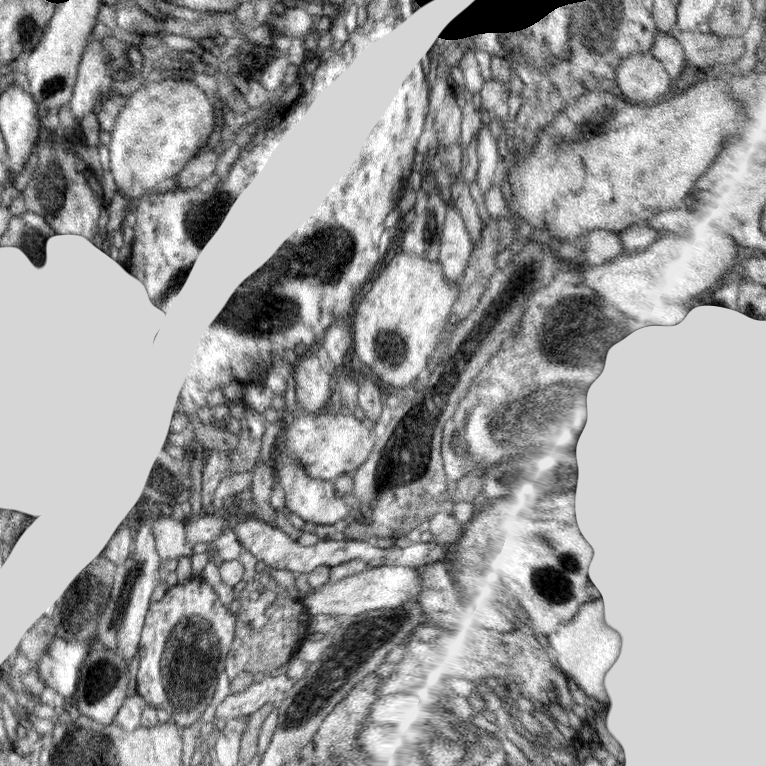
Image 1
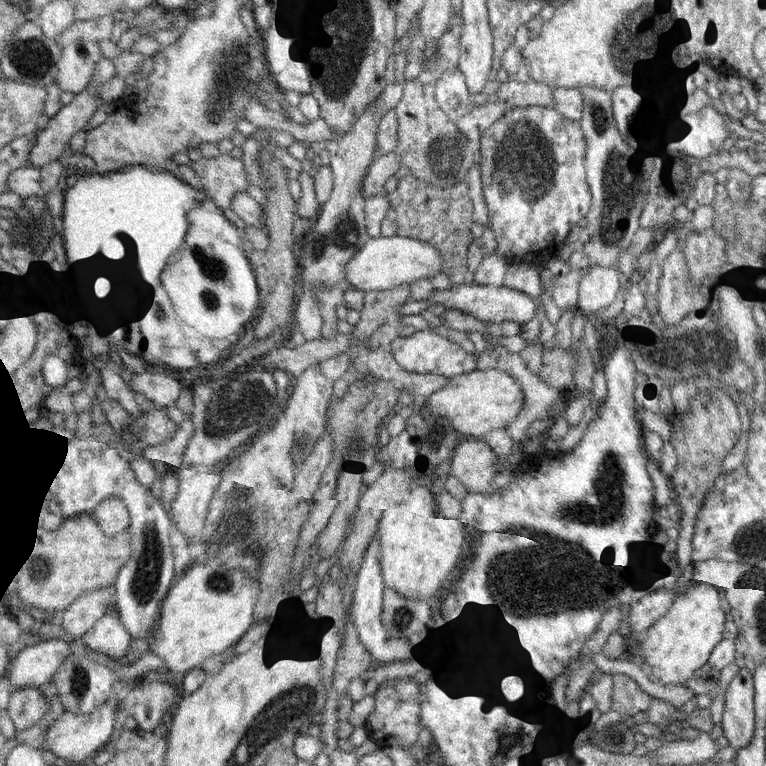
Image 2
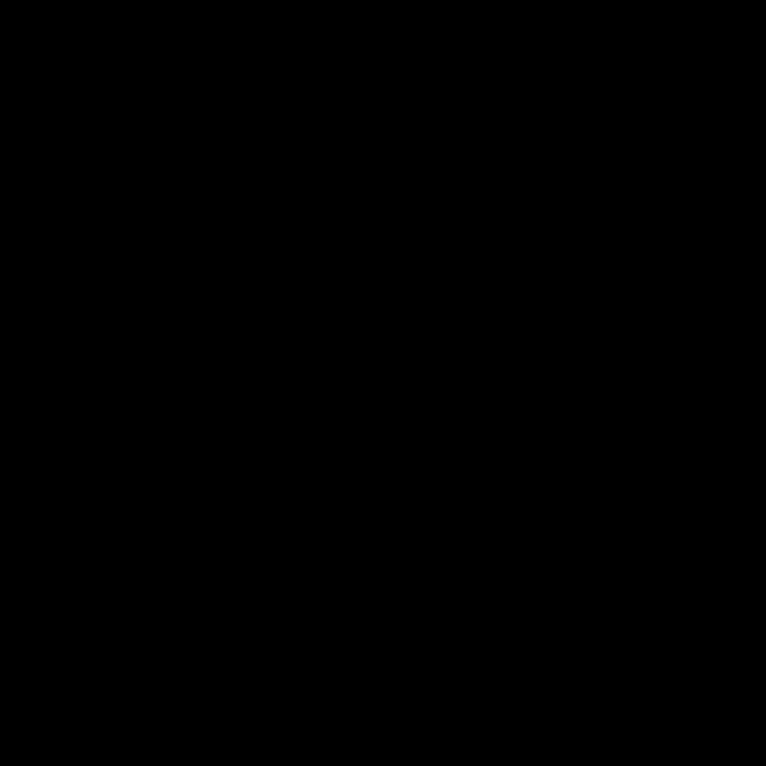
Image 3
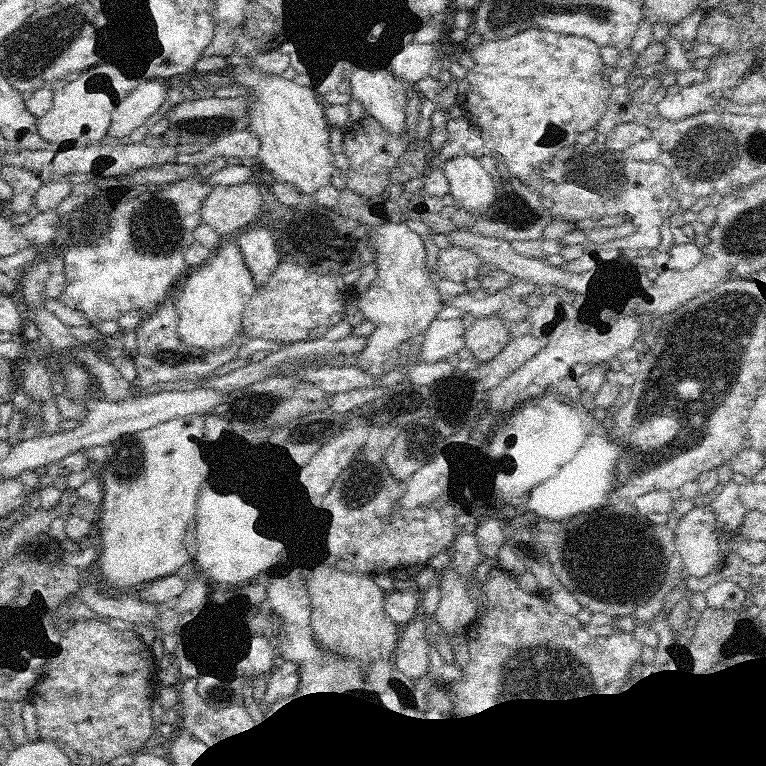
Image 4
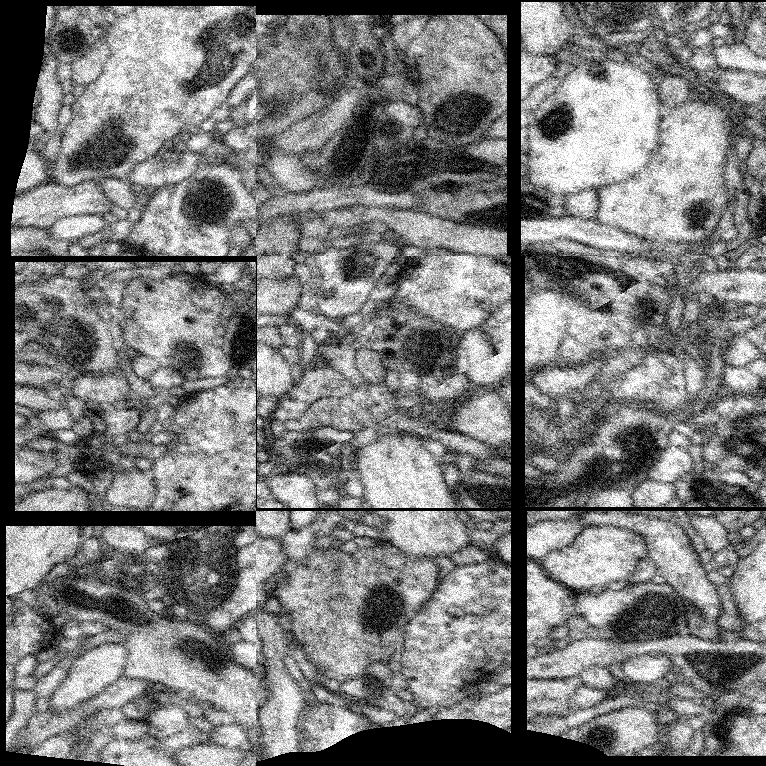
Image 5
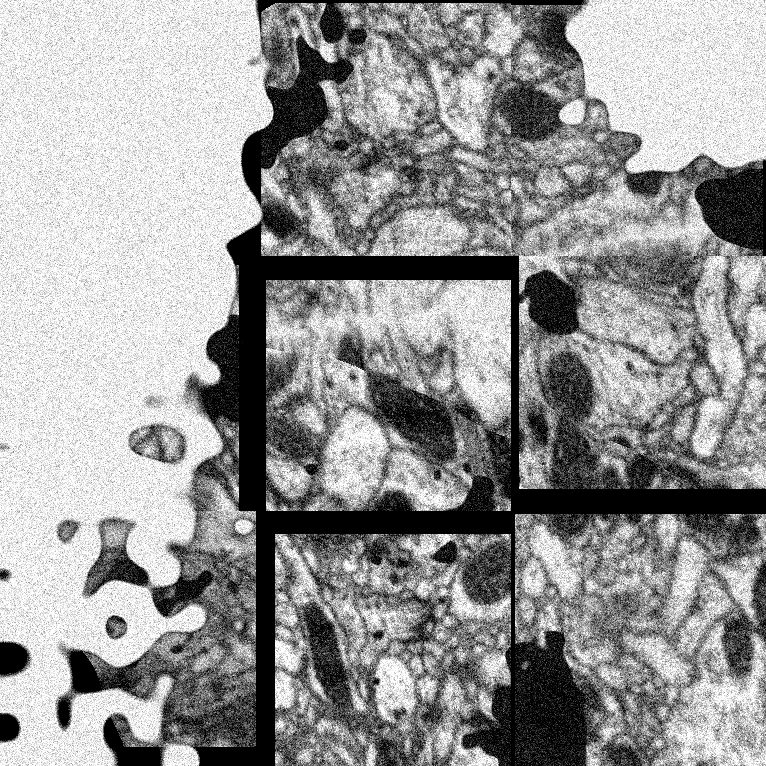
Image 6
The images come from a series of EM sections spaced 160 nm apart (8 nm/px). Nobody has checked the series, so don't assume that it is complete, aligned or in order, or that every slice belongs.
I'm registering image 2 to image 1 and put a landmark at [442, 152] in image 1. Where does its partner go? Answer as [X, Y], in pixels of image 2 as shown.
[382, 694]

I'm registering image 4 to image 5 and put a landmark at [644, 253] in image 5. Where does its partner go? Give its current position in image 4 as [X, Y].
[168, 389]

